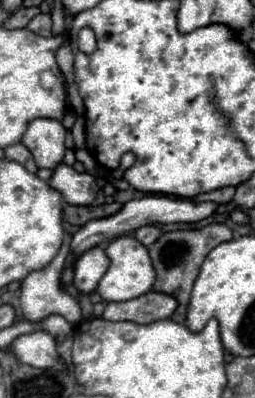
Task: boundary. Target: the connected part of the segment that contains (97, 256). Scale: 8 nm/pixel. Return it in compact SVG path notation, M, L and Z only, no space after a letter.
M93 247L89 251L85 251L77 263L75 263L75 277L73 277L73 285L77 287L79 293L89 295L91 291L95 291L99 279L105 275L109 267L107 255L103 249Z

